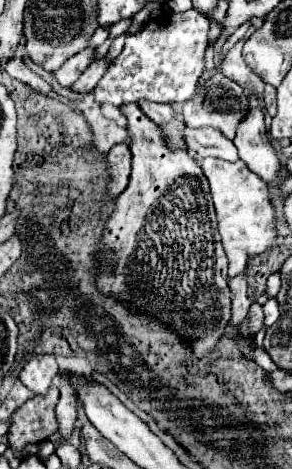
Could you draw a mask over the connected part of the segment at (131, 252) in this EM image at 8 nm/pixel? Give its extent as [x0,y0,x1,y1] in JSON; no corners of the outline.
[98,104,230,358]

